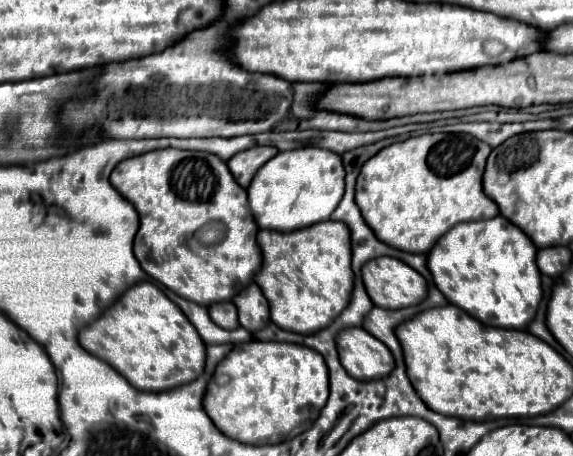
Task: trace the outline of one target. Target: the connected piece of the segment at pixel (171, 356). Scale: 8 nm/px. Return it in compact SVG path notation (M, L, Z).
M137 282L95 322L79 330L79 346L119 370L131 386L147 392L193 382L205 364L205 344L197 330L153 282Z

